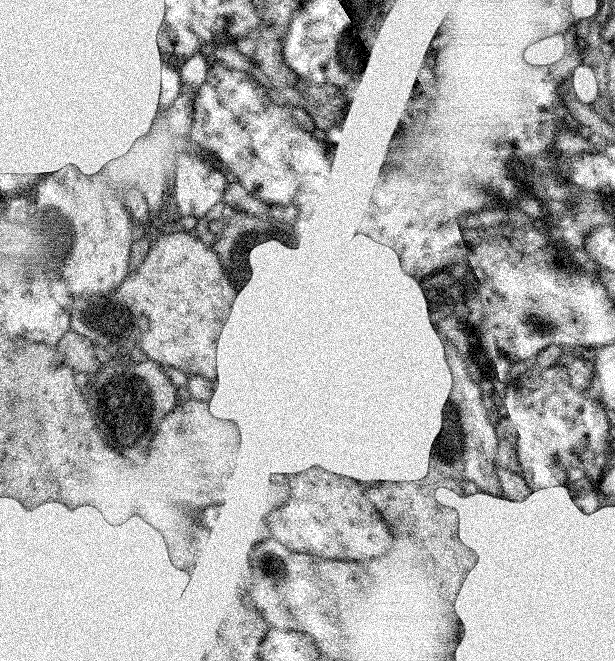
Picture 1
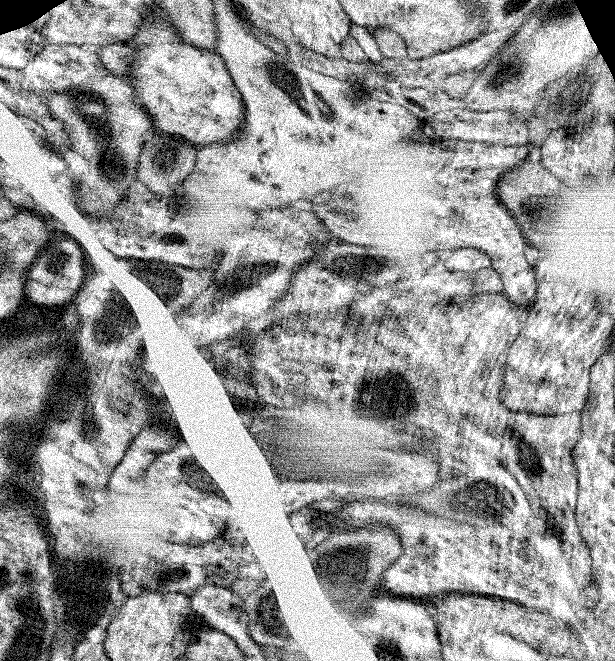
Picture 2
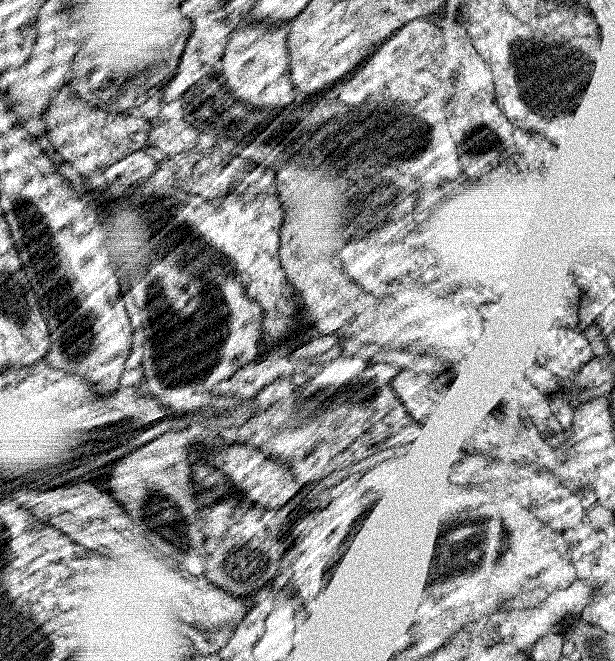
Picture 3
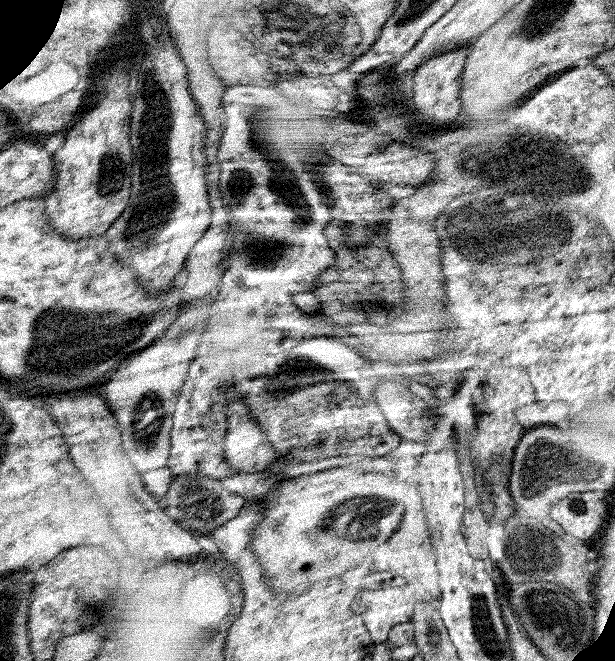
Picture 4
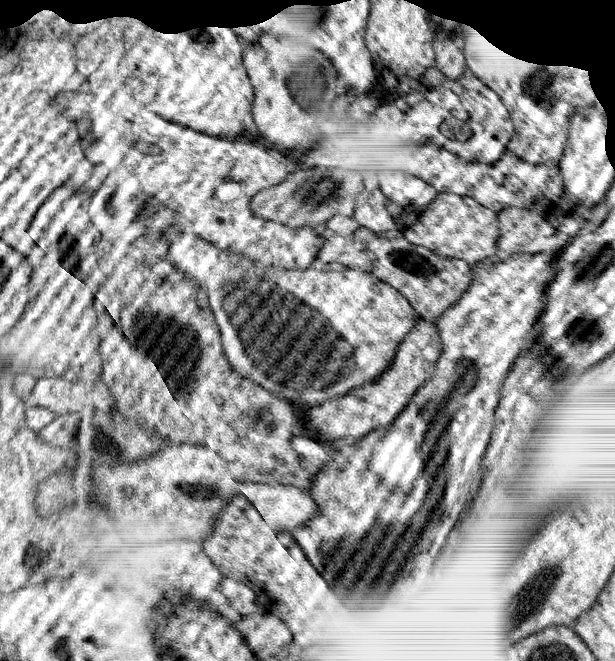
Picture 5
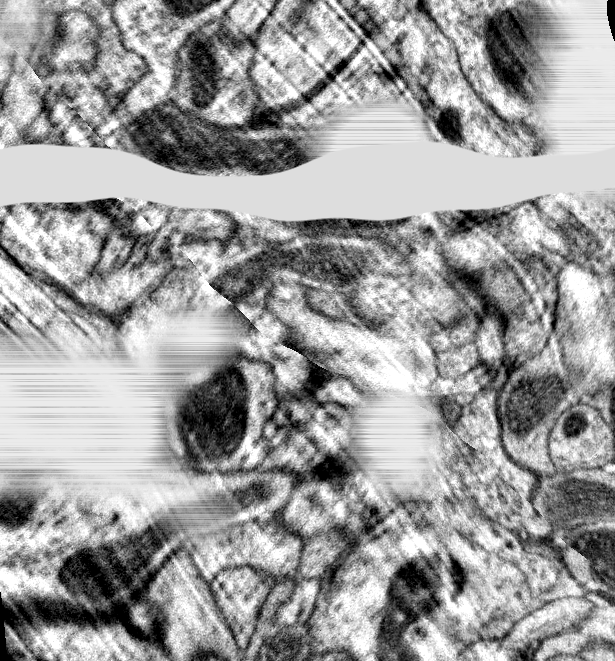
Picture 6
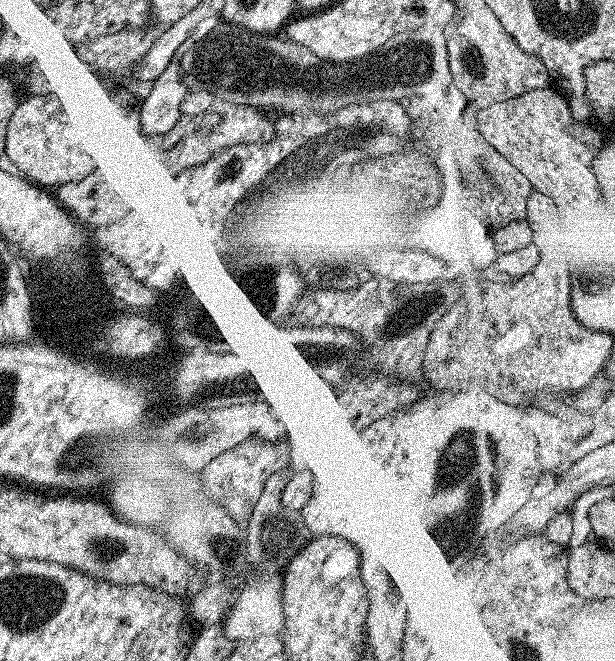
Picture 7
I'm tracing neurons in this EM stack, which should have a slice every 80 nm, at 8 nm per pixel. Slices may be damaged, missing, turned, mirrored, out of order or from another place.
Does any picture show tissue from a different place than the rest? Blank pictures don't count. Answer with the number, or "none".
1

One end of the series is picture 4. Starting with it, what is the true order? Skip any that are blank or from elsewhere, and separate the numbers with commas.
4, 3, 6, 7, 2, 5

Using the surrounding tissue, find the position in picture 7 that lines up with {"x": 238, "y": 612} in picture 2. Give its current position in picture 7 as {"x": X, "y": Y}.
{"x": 191, "y": 75}

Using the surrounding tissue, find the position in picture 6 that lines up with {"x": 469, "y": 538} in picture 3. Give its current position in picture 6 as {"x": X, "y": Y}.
{"x": 425, "y": 578}

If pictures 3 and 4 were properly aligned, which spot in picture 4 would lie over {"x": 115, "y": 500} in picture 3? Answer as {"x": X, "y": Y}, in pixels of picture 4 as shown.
{"x": 118, "y": 407}

